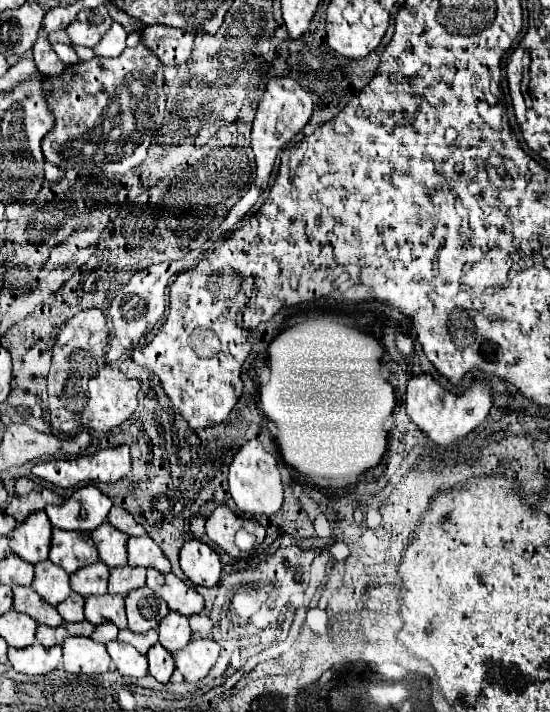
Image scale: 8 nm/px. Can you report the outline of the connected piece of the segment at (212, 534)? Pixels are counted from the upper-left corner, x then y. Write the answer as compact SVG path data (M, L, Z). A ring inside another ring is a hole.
M218 506L214 508L214 512L208 516L206 520L206 534L208 538L218 544L224 552L228 552L232 558L242 558L244 552L236 548L234 544L234 536L240 528L246 528L248 532L256 534L258 544L262 544L264 540L264 528L260 526L258 520L254 518L242 518L236 512L232 512L228 506Z

